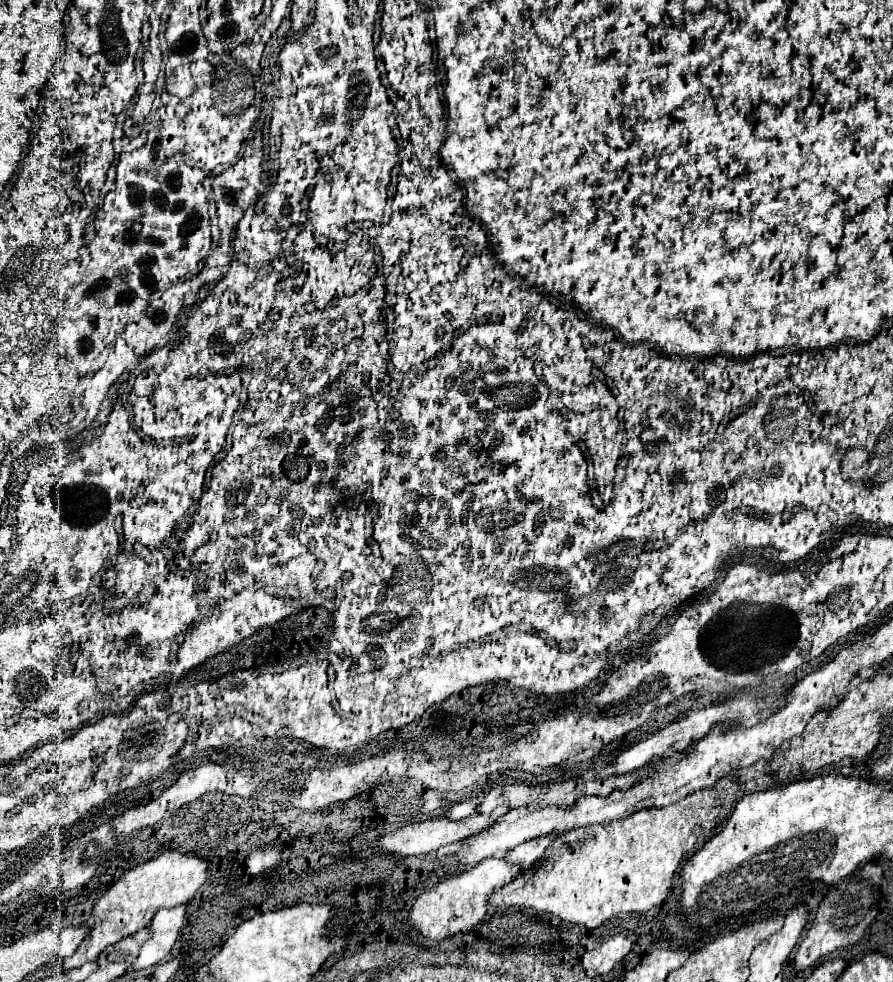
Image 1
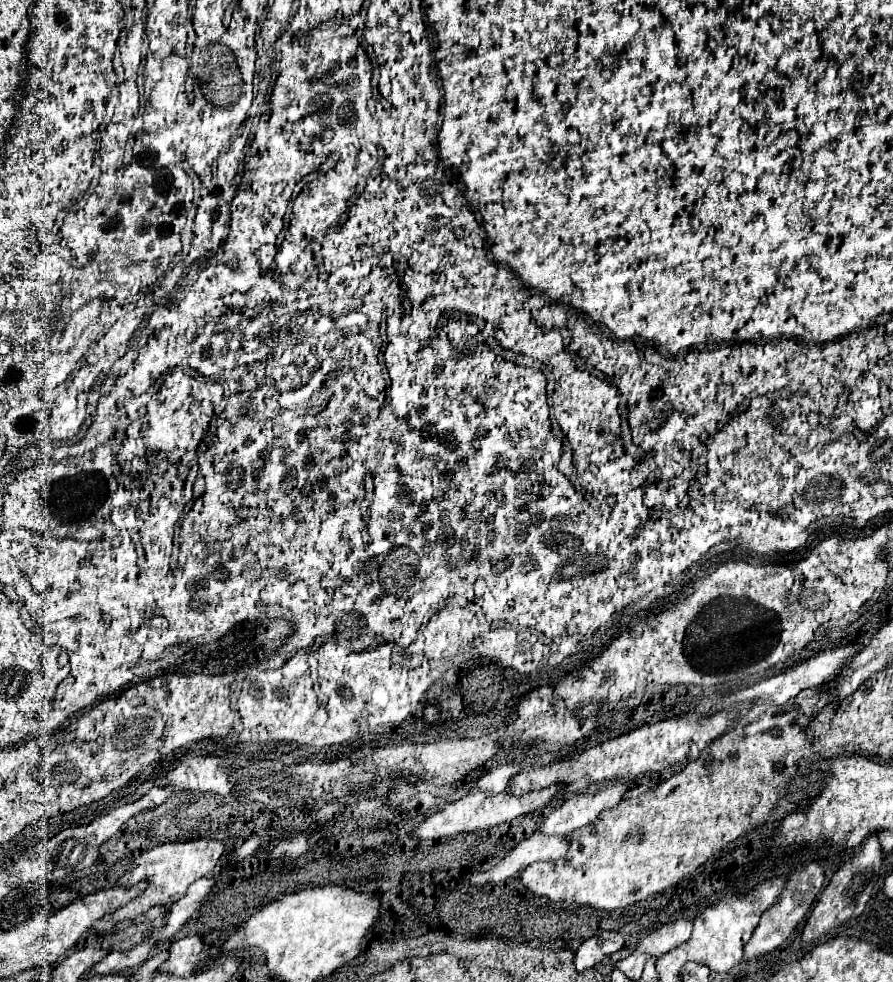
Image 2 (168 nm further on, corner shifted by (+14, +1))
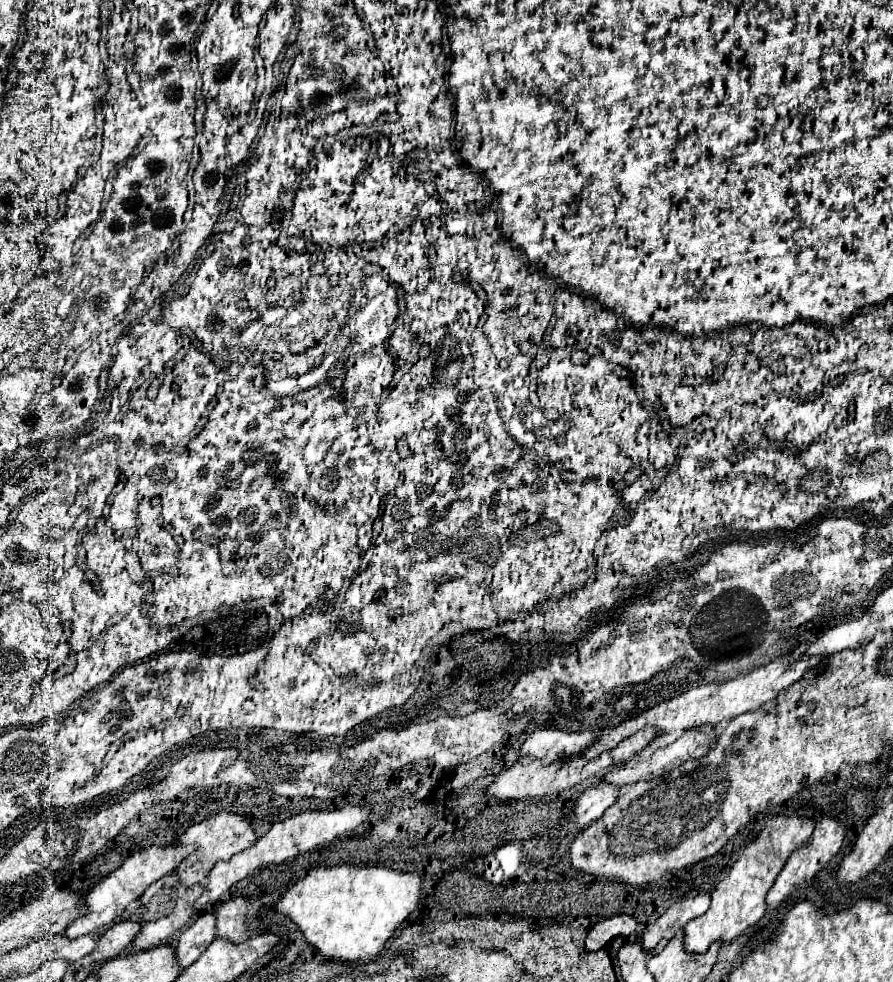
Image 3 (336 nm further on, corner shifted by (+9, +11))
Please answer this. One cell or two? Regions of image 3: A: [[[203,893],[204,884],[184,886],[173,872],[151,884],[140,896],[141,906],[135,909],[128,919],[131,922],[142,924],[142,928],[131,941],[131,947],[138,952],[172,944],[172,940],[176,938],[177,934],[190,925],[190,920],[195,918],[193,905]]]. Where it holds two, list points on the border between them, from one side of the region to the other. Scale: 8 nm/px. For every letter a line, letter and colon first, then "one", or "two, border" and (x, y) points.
A: one

